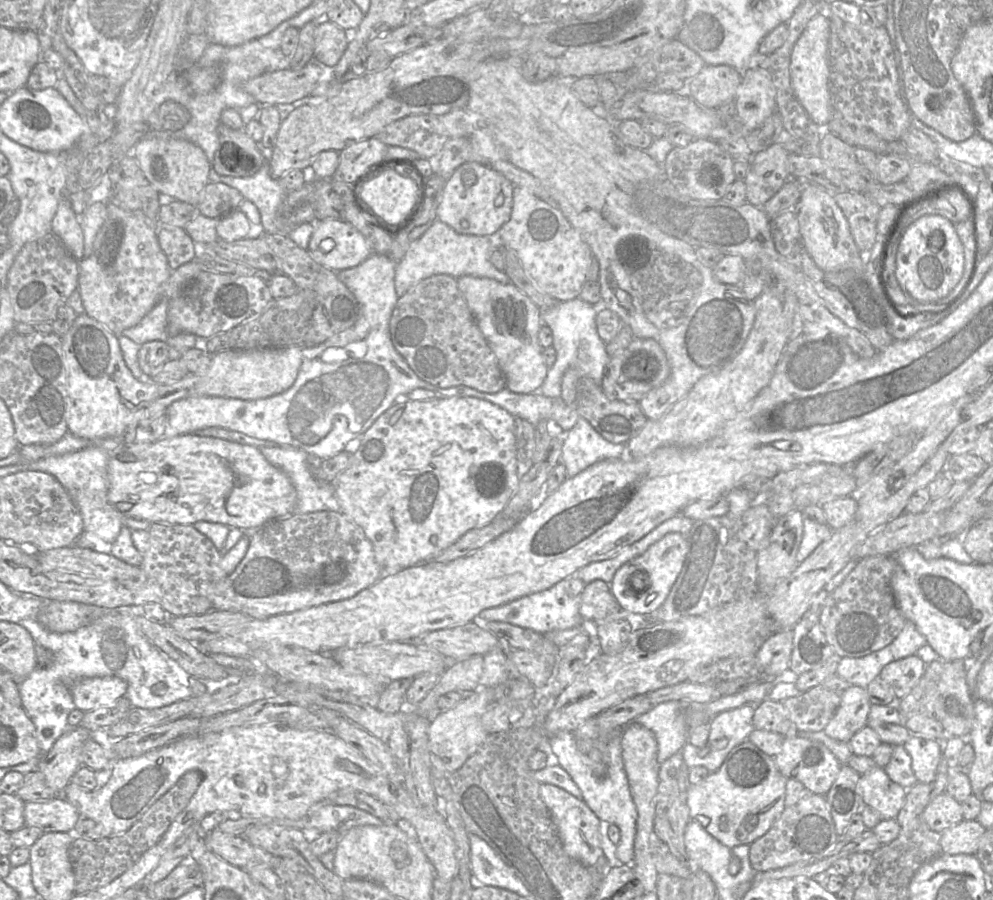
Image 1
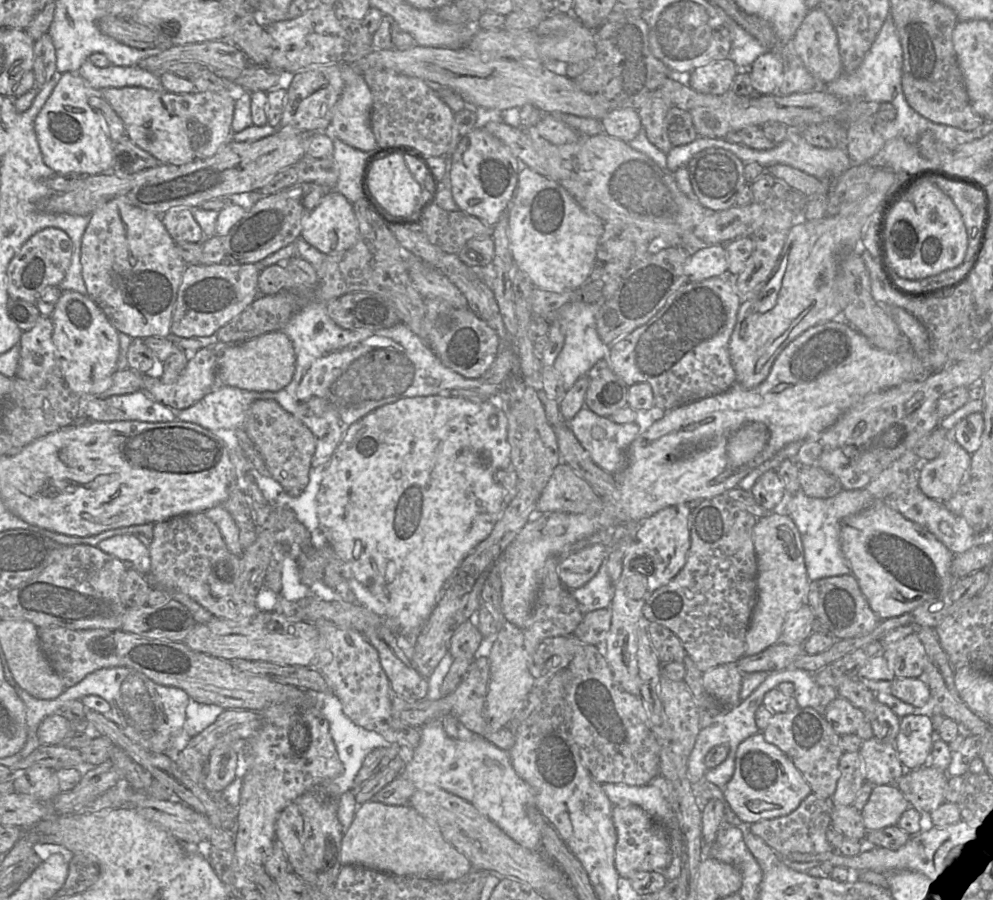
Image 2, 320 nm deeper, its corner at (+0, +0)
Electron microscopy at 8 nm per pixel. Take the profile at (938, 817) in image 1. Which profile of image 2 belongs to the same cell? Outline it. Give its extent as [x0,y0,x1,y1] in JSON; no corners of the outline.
[896,766,949,815]

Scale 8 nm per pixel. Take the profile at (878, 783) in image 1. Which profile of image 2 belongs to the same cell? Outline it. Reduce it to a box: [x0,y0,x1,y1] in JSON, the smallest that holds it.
[859,737,911,786]

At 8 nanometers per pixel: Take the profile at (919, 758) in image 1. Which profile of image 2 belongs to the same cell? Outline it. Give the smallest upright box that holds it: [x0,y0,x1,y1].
[894,714,935,770]

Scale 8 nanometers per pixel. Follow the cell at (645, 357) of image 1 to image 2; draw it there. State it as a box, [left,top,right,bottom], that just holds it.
[608,274,742,412]

